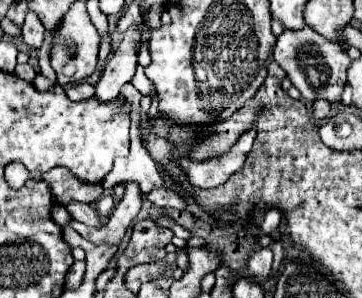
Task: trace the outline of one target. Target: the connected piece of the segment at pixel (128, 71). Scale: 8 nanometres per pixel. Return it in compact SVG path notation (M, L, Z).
M131 29L125 33L119 49L115 51L115 55L107 61L103 75L99 79L99 83L95 85L95 97L99 99L99 103L111 103L119 97L119 89L131 81L133 73L135 73L135 65L137 65L137 53L135 53L135 45L141 41L139 31Z

